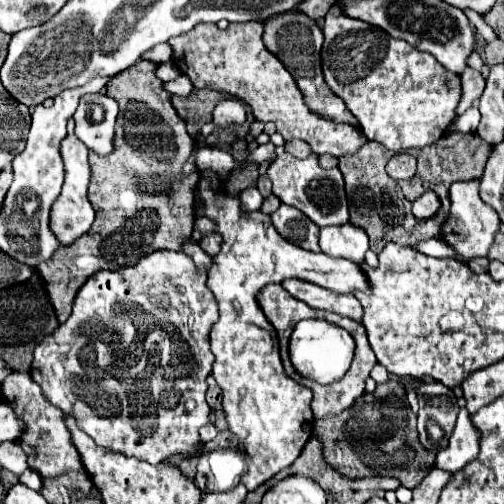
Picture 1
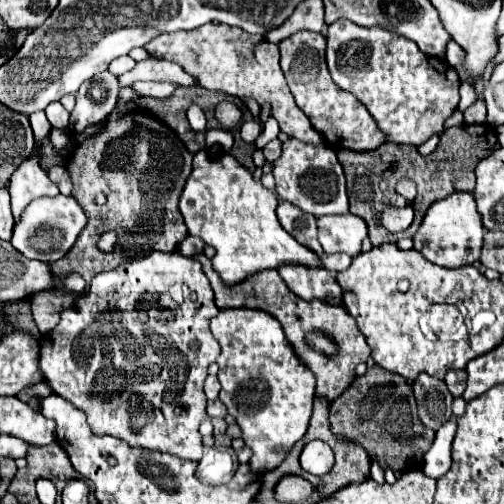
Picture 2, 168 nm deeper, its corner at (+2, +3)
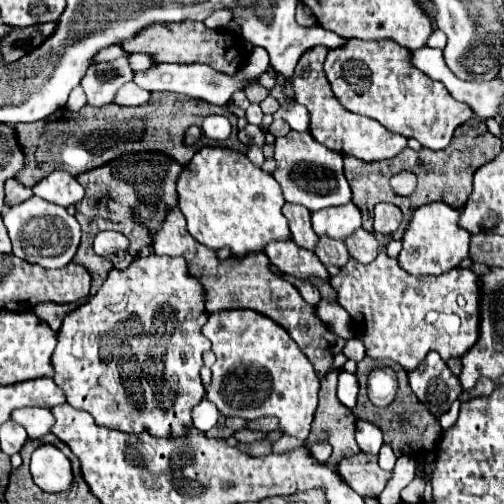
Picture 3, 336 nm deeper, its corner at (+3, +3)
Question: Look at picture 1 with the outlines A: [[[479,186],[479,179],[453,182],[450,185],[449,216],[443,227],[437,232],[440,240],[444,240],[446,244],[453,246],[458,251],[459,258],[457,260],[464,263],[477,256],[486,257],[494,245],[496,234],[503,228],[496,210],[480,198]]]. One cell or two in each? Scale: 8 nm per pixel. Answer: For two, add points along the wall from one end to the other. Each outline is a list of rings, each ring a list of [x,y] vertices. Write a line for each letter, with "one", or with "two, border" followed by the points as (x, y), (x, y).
A: one

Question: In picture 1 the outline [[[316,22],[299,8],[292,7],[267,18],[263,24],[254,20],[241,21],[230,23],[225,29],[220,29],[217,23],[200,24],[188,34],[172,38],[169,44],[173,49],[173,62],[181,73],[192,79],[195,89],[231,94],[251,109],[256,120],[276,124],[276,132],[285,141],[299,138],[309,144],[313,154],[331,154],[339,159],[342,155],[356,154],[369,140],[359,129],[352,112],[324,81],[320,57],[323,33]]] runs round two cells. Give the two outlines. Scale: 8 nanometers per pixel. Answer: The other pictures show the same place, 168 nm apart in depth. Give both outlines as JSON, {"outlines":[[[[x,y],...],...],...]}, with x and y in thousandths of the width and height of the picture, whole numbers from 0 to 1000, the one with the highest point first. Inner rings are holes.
{"outlines":[[[[579,14],[577,20],[556,24],[530,36],[522,44],[520,81],[524,91],[542,111],[556,119],[567,139],[587,159],[591,175],[599,181],[605,206],[617,212],[621,222],[637,226],[669,242],[690,242],[710,248],[710,240],[690,218],[675,192],[667,190],[643,161],[637,139],[637,95],[641,91],[641,65],[623,38],[611,34],[593,16]]],[[[496,40],[456,46],[446,58],[437,58],[431,46],[407,46],[389,52],[373,67],[341,75],[335,79],[335,87],[343,97],[343,123],[353,129],[359,145],[381,157],[387,177],[440,181],[458,187],[466,196],[482,202],[488,214],[498,216],[508,238],[548,246],[548,262],[560,268],[565,280],[593,274],[613,286],[621,306],[657,306],[657,310],[671,312],[671,315],[679,308],[706,306],[710,298],[716,298],[732,280],[726,268],[720,266],[718,256],[712,256],[706,246],[683,240],[669,242],[621,222],[617,212],[605,206],[599,181],[591,175],[579,147],[524,91],[520,67],[522,48],[516,42]]]]}

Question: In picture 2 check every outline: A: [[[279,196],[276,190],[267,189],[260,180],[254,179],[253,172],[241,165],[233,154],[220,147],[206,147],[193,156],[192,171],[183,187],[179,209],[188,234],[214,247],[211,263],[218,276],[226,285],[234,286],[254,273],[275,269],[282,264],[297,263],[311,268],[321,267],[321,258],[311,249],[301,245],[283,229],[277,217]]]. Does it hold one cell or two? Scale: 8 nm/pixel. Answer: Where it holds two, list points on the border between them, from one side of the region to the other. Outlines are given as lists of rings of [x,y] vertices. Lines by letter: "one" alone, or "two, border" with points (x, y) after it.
A: one

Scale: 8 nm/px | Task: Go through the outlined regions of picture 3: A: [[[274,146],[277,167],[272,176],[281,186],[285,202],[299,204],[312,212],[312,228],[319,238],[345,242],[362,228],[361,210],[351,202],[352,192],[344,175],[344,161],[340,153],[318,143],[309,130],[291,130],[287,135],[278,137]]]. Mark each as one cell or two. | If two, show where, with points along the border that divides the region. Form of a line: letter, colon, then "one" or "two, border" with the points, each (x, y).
A: two, border (350, 202), (327, 206), (312, 212)

